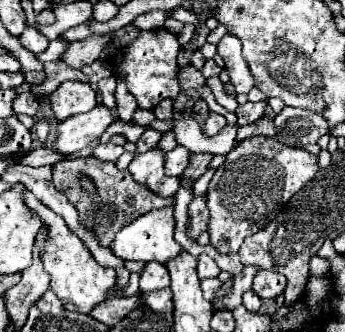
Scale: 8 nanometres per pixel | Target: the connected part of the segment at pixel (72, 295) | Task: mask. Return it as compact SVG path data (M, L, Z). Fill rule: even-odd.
M28 190L24 194L24 202L28 204L28 208L32 208L34 212L38 212L38 216L42 218L42 222L50 228L50 238L48 238L46 246L42 248L44 268L52 276L50 290L62 300L62 304L64 304L66 310L90 314L90 310L94 306L98 306L100 302L104 302L108 298L108 292L114 288L114 282L116 282L116 272L112 268L98 266L98 262L94 262L94 258L88 252L88 248L78 240L76 234L70 232L70 228L66 226L66 222L62 220L62 216L54 214L48 206L44 206Z

